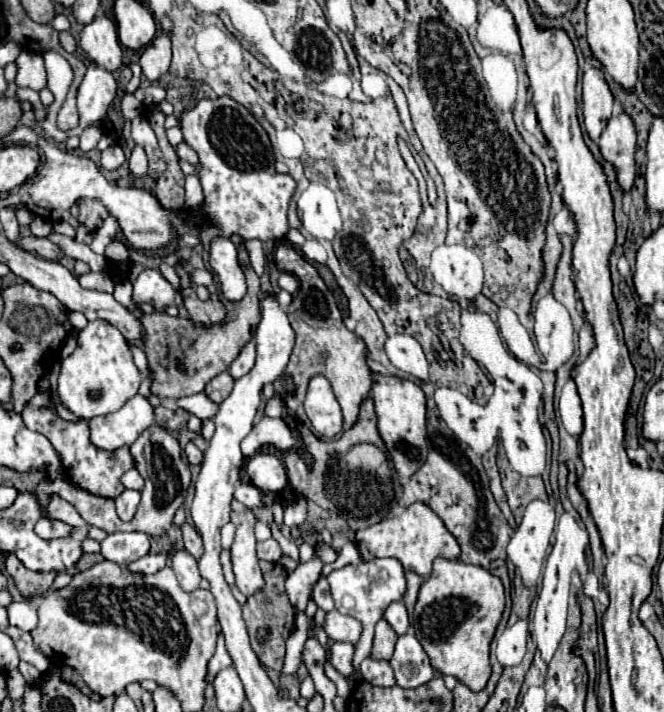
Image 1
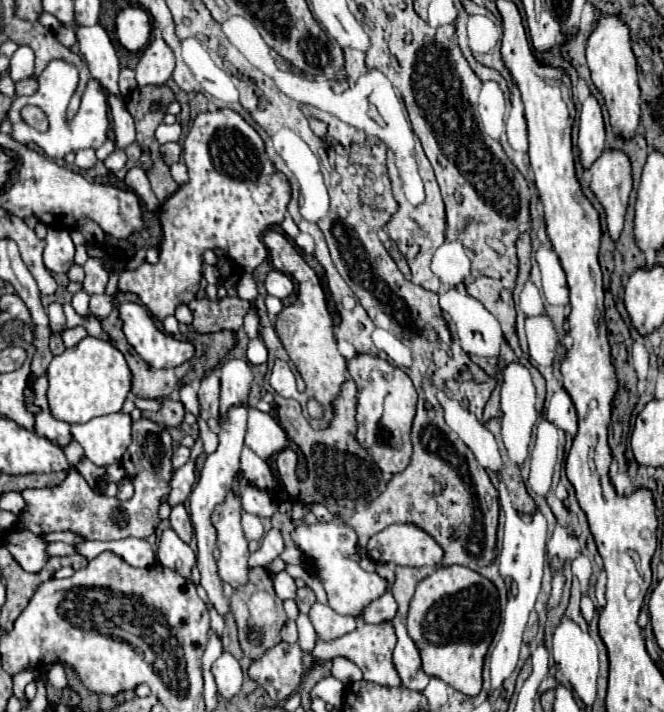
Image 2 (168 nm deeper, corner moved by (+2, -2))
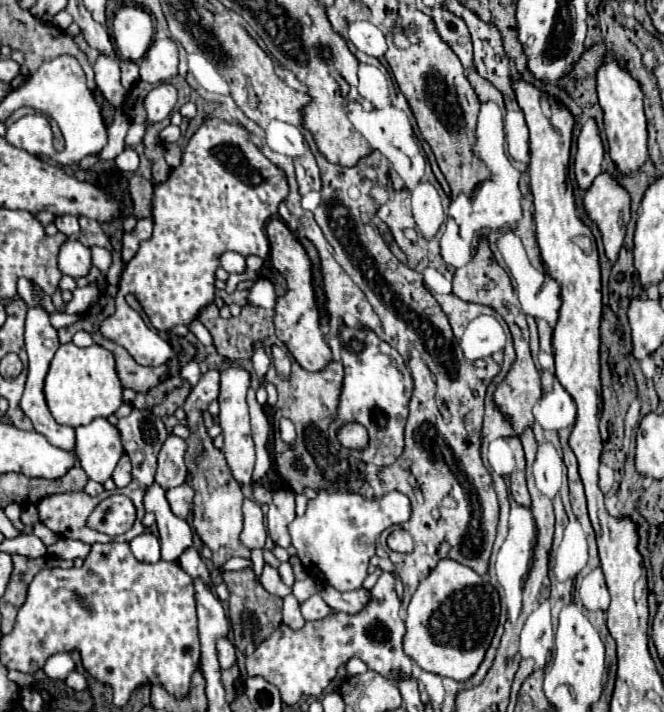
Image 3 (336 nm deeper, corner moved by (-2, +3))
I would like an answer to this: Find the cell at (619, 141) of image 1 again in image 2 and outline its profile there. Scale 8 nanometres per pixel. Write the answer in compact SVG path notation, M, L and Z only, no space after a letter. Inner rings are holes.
M607 149L591 167L589 189L605 209L605 221L613 241L617 241L621 235L631 187L631 163L627 155Z

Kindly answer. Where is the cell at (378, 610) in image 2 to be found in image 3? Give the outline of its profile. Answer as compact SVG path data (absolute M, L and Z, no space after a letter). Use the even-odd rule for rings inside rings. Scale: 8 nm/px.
M325 586L319 594L333 610L347 612L347 614L361 612L371 600L371 590L365 590L365 588L351 590L351 592L339 592L339 590L333 590L333 586Z

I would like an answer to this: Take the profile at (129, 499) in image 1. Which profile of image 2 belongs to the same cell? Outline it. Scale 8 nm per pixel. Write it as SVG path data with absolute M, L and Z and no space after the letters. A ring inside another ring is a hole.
M123 477L121 483L119 483L119 491L117 491L117 499L119 501L127 501L133 497L133 485L131 485L131 479L129 477Z

